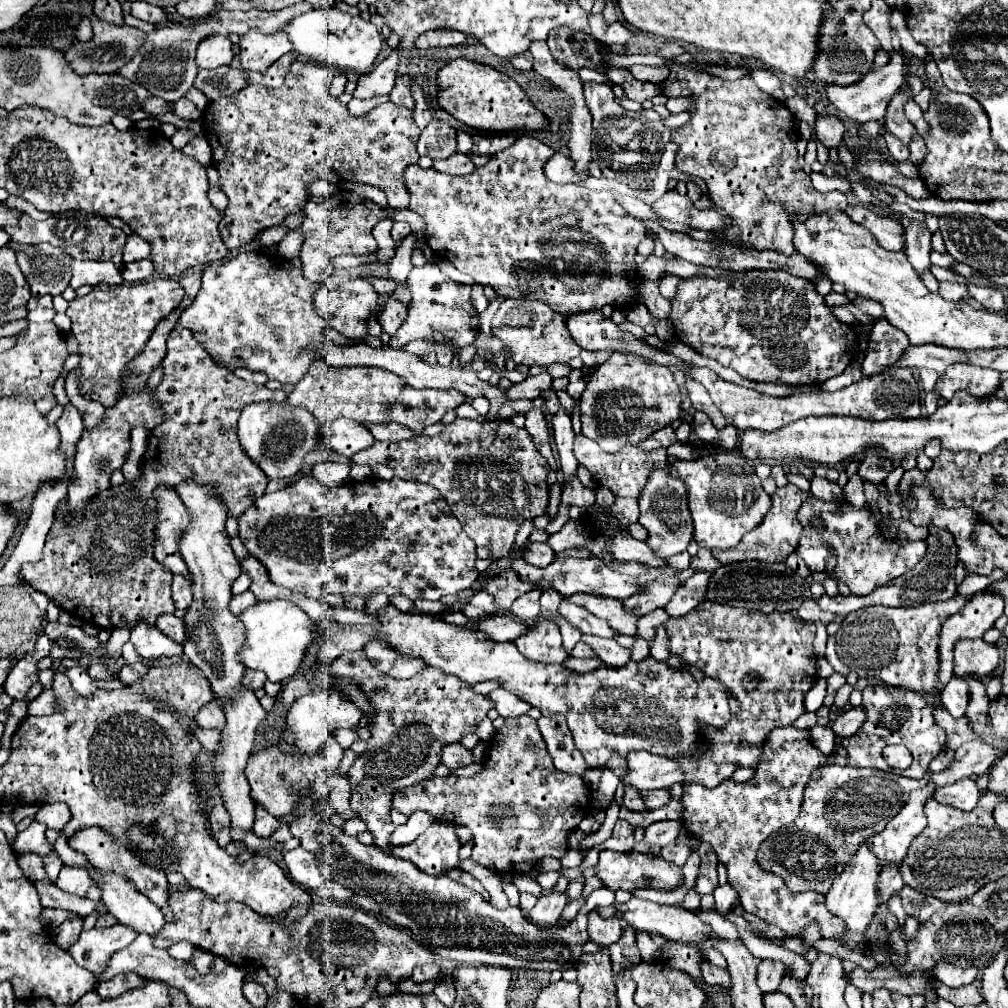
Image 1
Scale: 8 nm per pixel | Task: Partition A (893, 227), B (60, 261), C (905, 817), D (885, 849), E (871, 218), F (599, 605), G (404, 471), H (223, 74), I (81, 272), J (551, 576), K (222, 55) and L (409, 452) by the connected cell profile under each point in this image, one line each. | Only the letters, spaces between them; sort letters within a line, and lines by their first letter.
A E
B
C D
F
G L
H
I
J
K

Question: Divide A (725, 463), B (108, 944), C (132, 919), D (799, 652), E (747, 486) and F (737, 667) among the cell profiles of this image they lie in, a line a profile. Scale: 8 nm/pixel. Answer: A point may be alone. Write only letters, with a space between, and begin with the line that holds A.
A E
B
C
D F

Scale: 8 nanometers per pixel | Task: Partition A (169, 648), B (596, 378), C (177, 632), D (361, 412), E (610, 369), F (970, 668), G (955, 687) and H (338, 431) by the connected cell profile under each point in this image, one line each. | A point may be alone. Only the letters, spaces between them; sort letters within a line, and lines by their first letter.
A
B E
C
D
F
G
H

